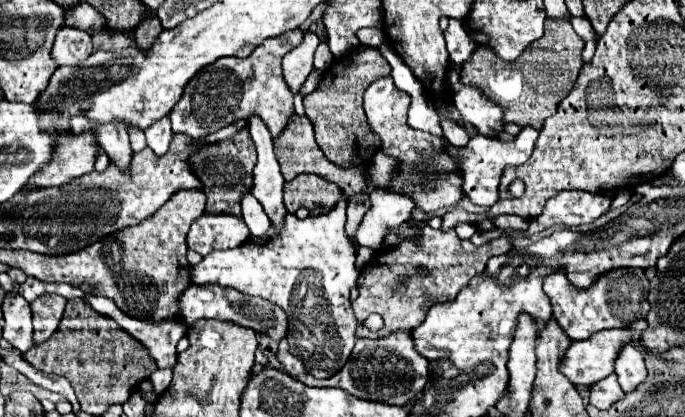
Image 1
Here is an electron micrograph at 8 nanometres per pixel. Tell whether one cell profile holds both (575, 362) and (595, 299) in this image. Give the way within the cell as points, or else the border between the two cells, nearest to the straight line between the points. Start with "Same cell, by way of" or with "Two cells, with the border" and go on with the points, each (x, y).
Two cells, with the border (571, 342), (587, 340), (596, 332), (605, 329), (625, 328), (629, 326)

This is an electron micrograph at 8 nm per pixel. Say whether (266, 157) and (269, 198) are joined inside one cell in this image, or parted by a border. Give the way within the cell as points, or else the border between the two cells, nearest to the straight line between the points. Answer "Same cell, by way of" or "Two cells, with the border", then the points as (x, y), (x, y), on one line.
Same cell, by way of (265, 199)

